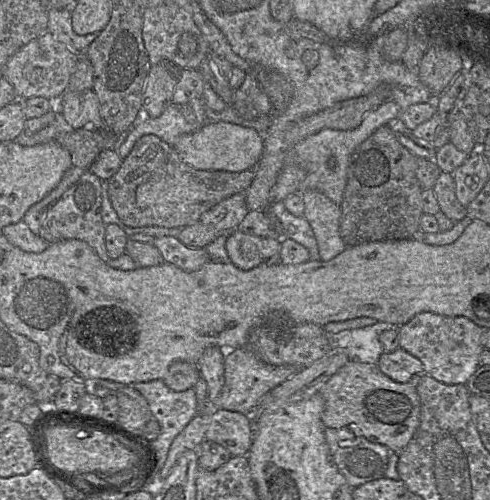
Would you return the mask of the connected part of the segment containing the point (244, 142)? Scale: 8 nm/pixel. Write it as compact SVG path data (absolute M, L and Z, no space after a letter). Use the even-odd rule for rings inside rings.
M226 121L207 122L193 133L181 135L172 146L180 159L200 170L241 172L256 168L263 153L261 134L253 128Z

